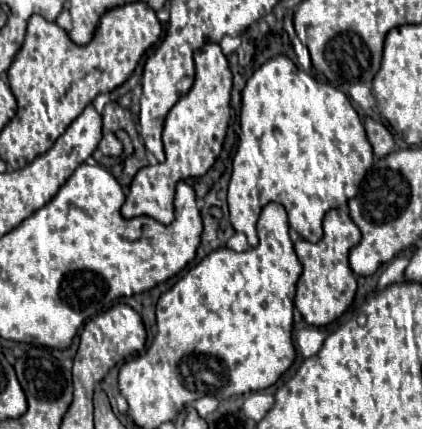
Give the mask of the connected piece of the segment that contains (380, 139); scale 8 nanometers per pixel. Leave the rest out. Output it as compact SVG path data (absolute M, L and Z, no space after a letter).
M370 116L364 118L364 126L366 126L366 132L368 132L368 140L374 148L374 154L378 158L390 154L394 150L394 140L392 140L392 134L388 132L388 128L382 124L382 122L376 122L372 120Z

